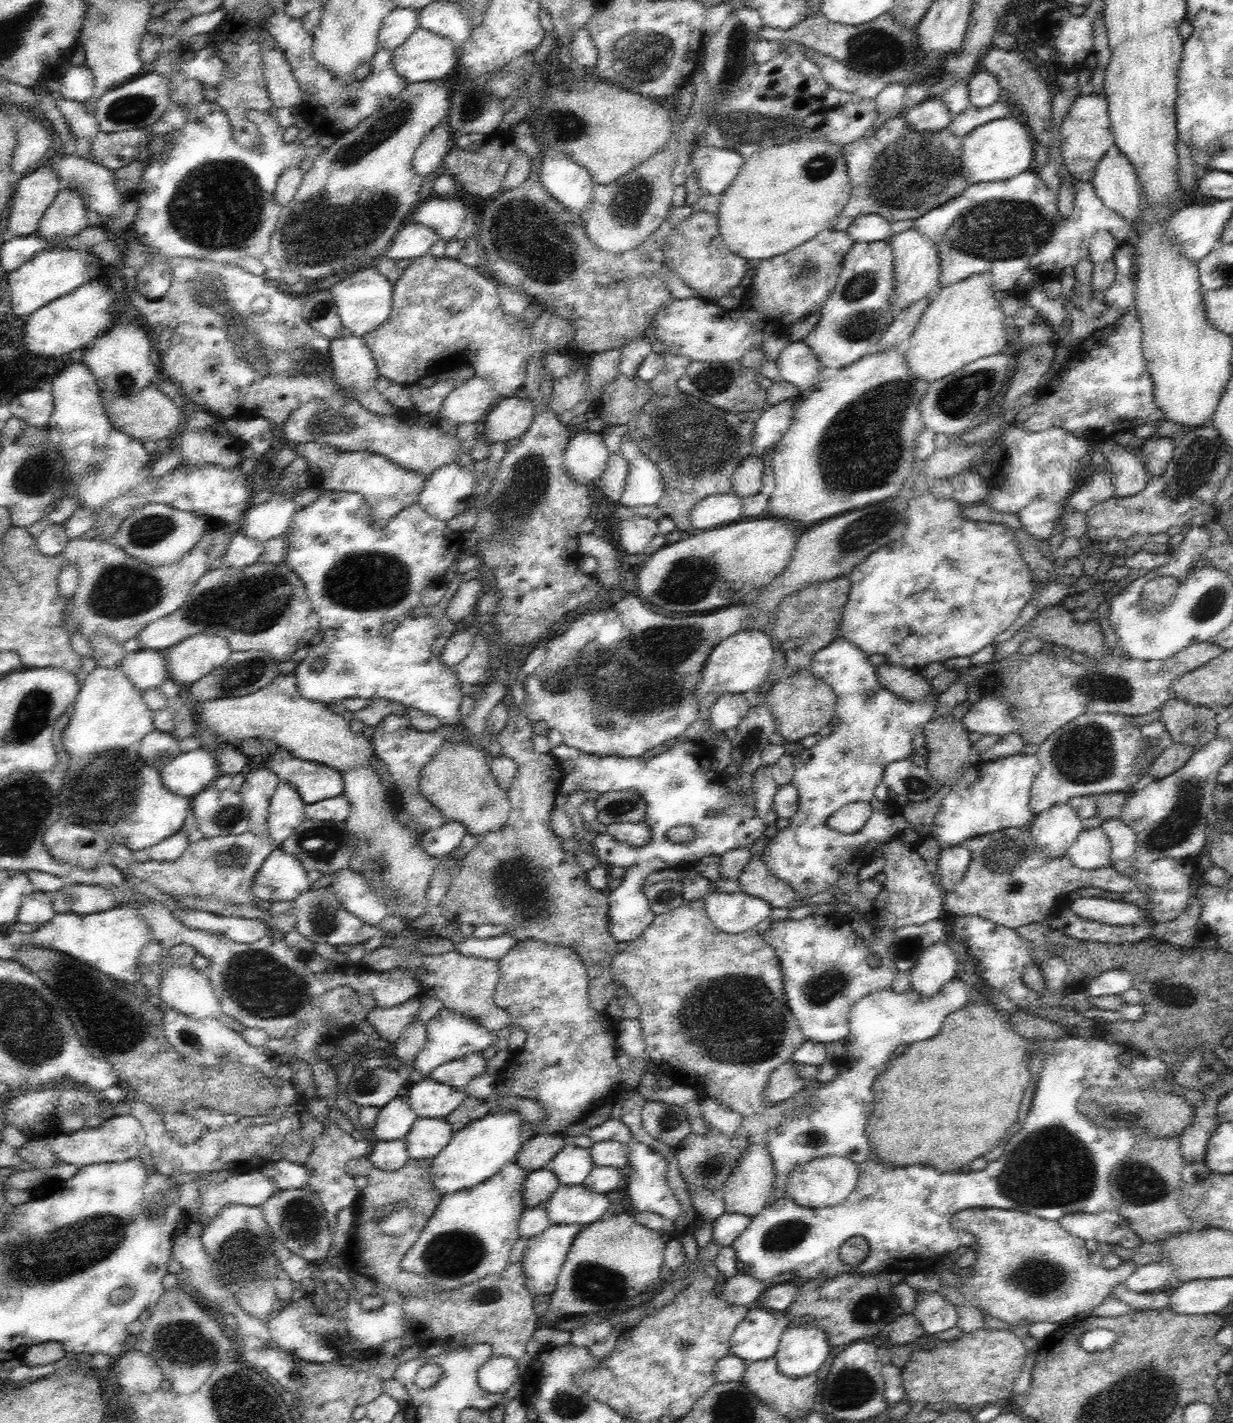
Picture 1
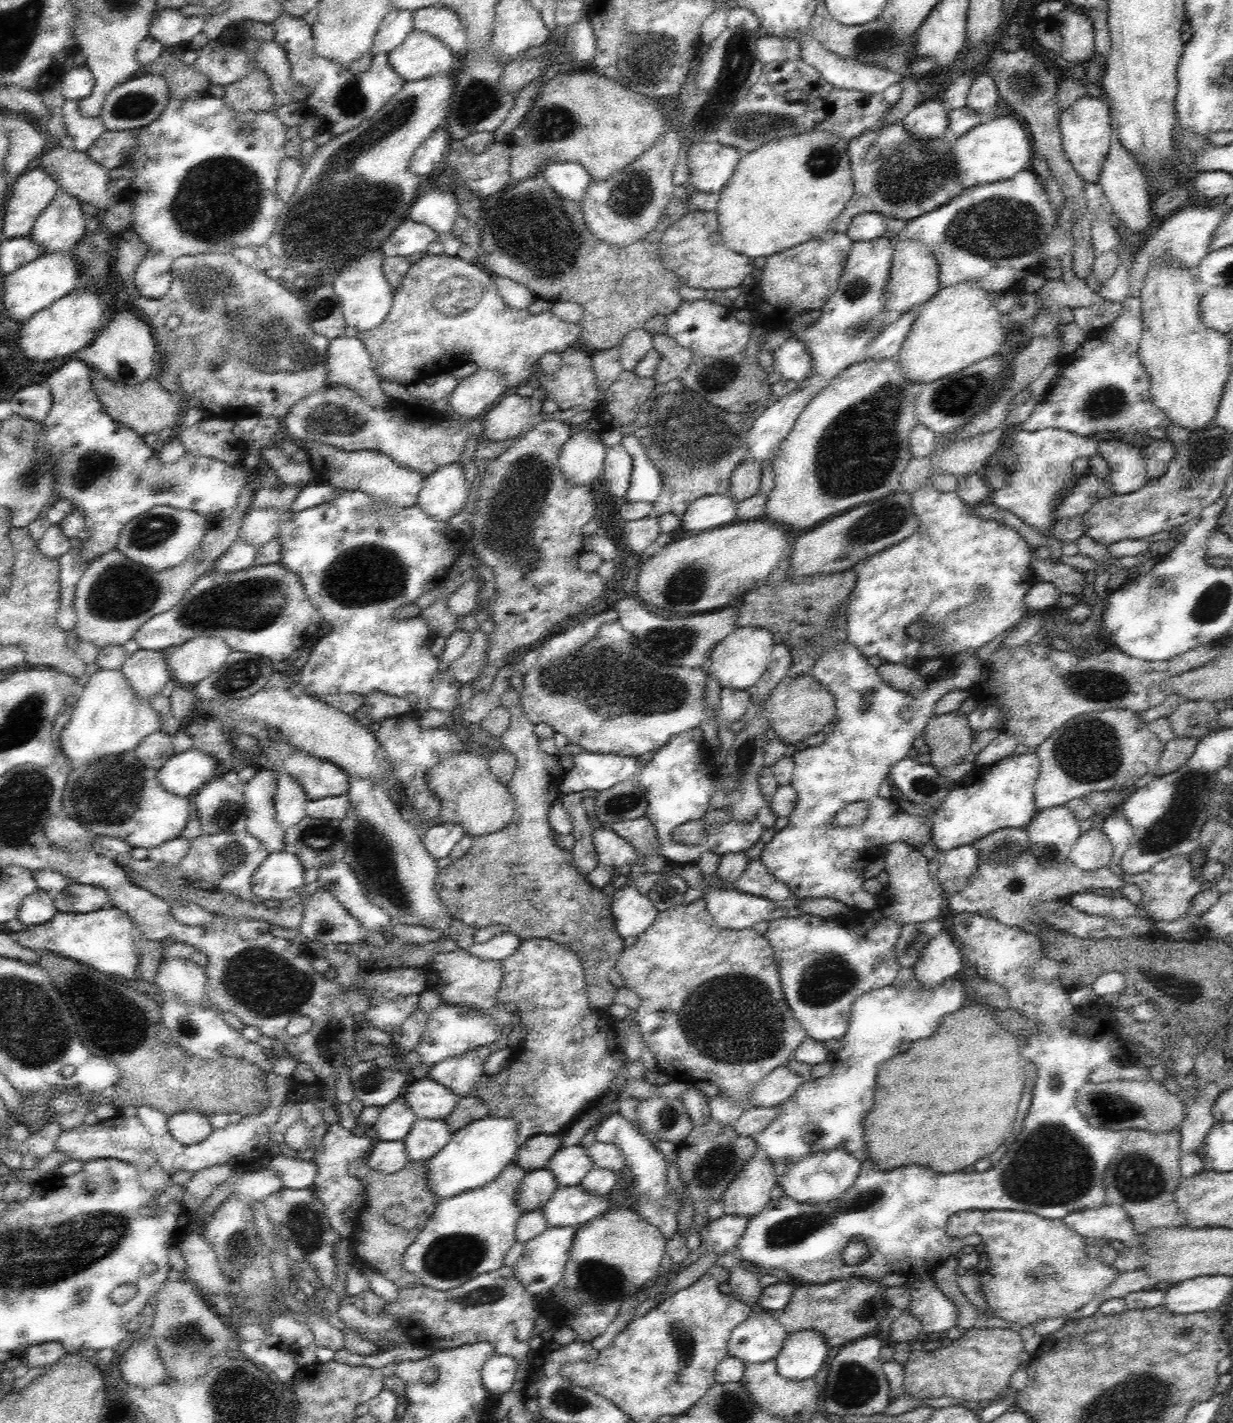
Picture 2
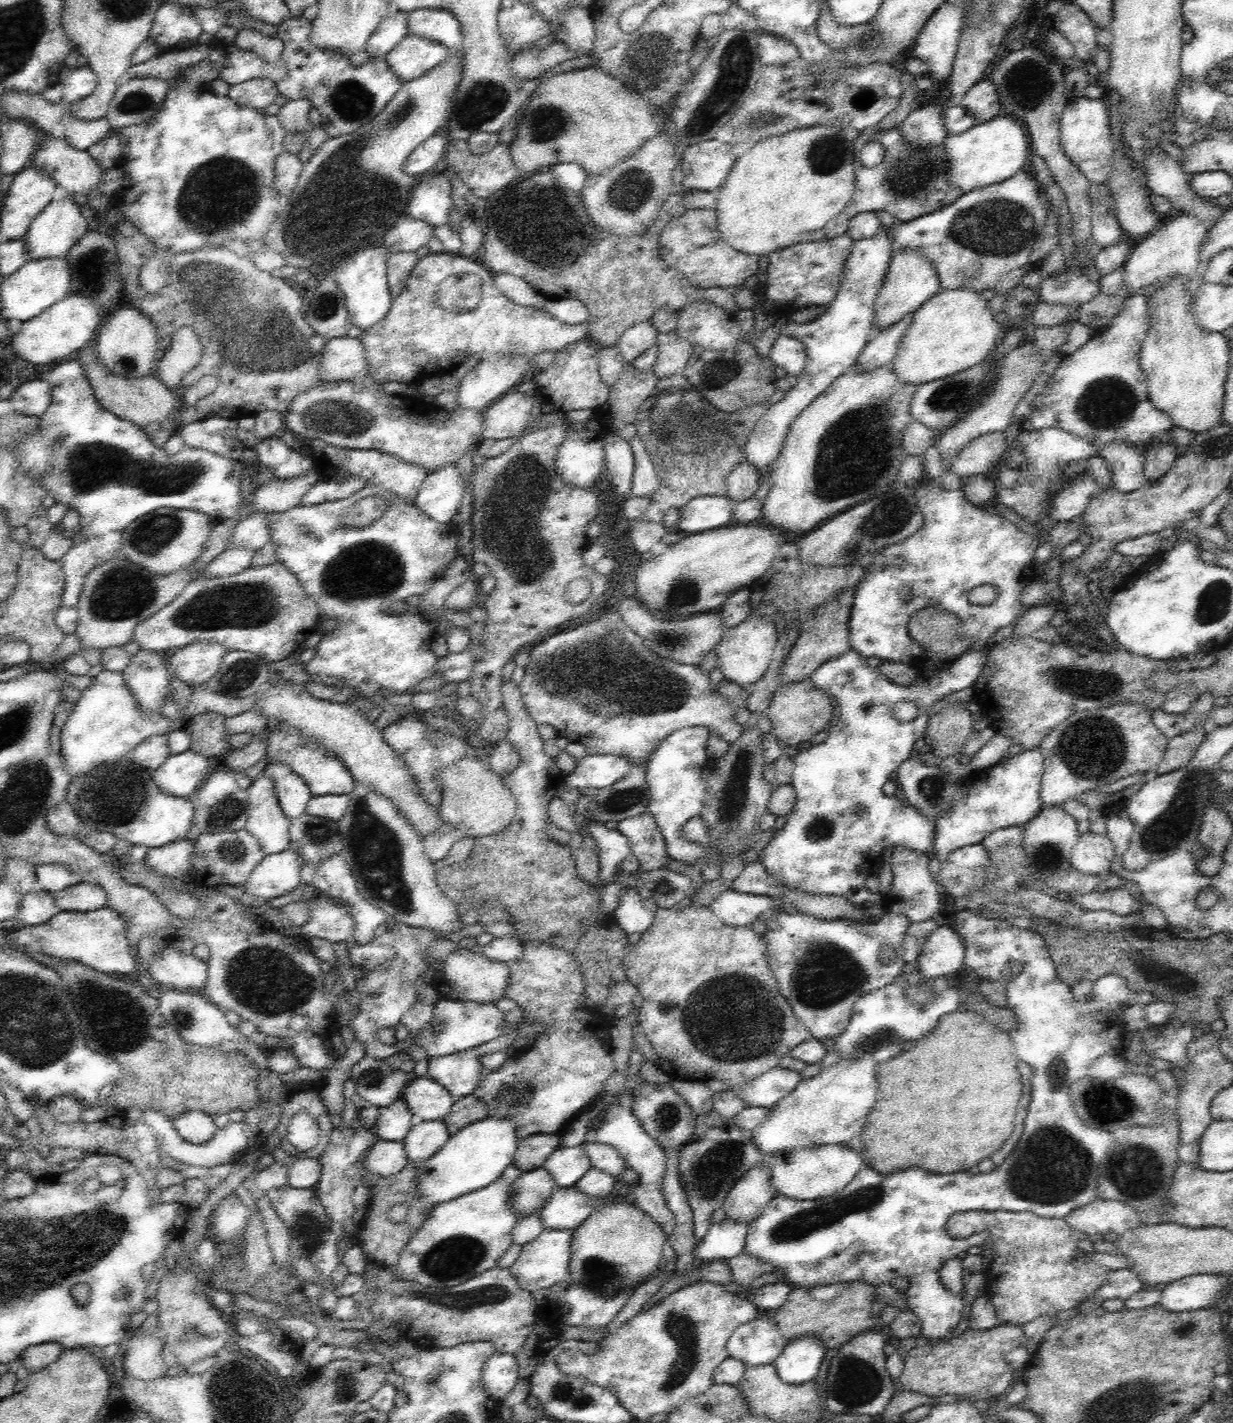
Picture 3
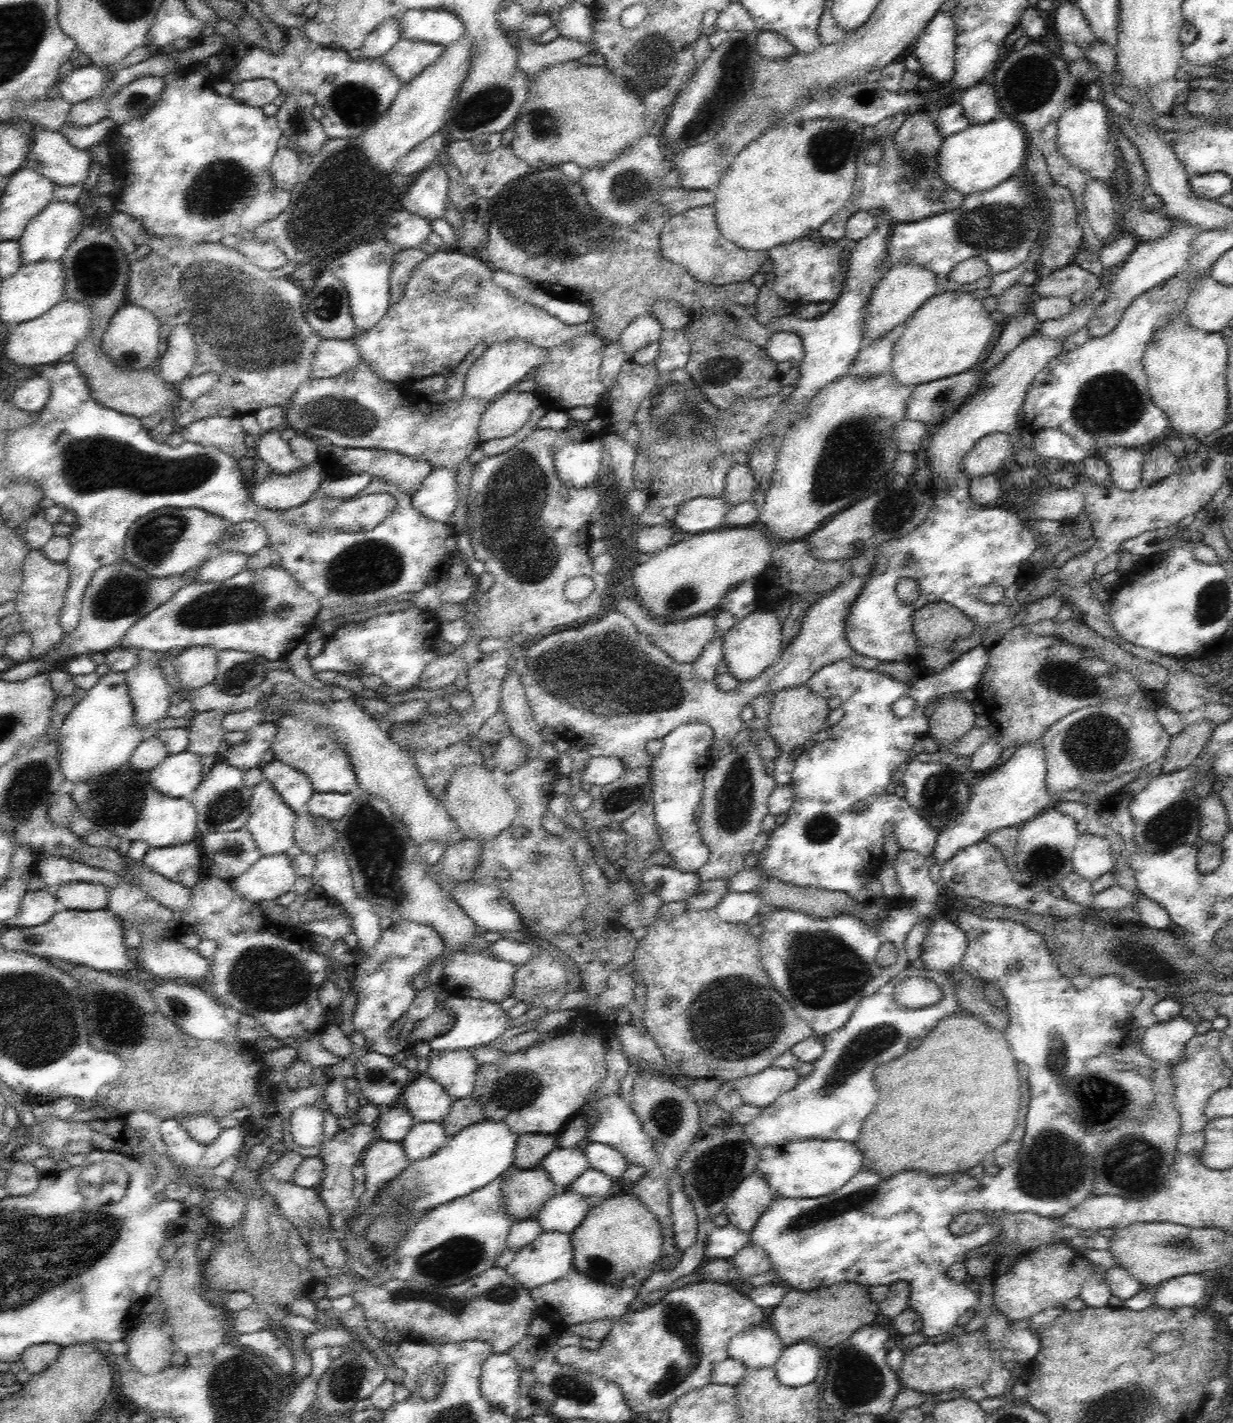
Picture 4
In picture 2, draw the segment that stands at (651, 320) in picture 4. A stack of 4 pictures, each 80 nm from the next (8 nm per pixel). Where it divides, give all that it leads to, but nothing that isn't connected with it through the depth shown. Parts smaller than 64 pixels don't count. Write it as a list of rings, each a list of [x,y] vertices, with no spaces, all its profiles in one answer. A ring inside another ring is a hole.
[[[646,328],[630,330],[619,344],[619,357],[623,370],[634,370],[638,360],[653,347],[653,334]]]

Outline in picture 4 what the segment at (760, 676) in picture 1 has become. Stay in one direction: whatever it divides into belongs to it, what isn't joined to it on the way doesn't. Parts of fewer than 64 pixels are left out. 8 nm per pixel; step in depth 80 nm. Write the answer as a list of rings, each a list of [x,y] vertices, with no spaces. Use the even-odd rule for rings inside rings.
[[[757,608],[756,611],[737,620],[734,627],[723,634],[723,660],[739,681],[754,678],[777,659],[781,652],[781,640],[782,623],[776,612],[769,608]]]

